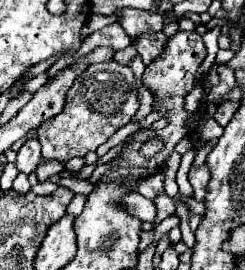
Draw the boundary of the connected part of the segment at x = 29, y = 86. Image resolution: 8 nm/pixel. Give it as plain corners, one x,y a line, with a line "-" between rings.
46,72
40,73
36,77
27,81
23,87
23,90
19,93
22,94
26,91
30,93
35,93
41,86
43,86
48,81
48,76

